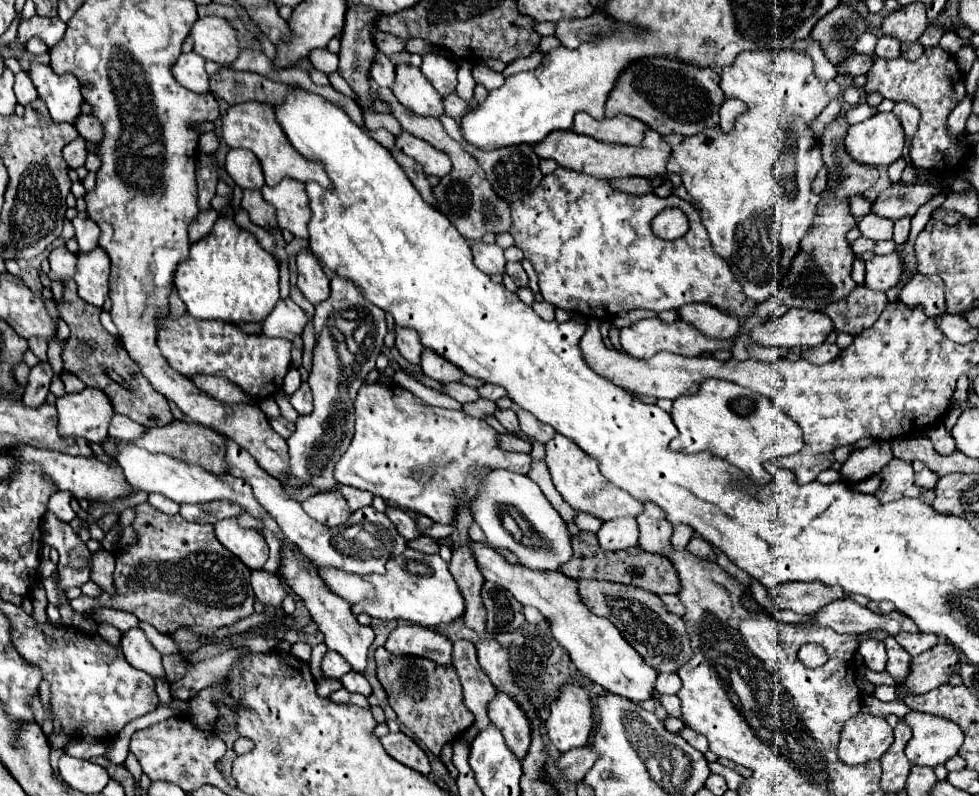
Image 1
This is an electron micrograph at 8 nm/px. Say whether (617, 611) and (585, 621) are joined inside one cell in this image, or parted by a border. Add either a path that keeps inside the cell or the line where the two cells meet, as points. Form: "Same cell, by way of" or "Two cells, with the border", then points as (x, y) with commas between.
Two cells, with the border (576, 581), (578, 595), (581, 597), (582, 603), (593, 614), (612, 621), (615, 628), (625, 637), (625, 640), (645, 659)

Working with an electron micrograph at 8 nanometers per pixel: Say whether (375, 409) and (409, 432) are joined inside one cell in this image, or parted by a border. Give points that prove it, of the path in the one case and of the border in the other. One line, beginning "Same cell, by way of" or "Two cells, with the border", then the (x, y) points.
Same cell, by way of (387, 429)

